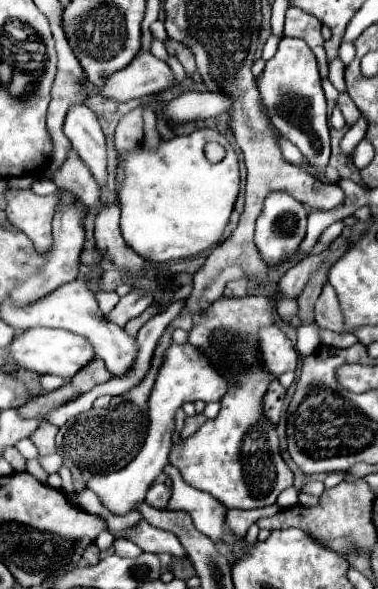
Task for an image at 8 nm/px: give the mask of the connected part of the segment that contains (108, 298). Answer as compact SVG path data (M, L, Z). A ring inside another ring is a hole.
M97 291L95 293L95 299L97 299L97 303L99 303L99 309L103 311L103 313L107 313L109 309L113 309L113 305L117 305L117 301L119 301L119 295L117 293L103 293L103 291Z

